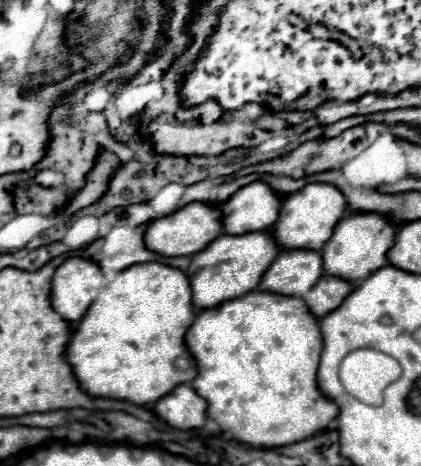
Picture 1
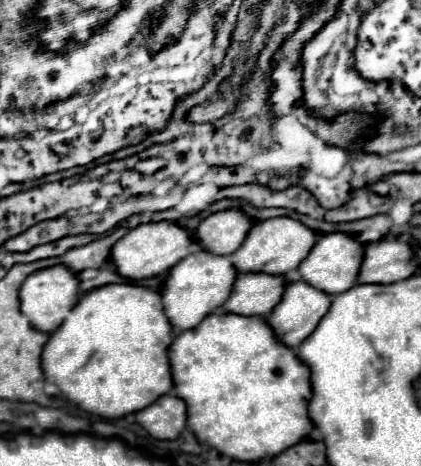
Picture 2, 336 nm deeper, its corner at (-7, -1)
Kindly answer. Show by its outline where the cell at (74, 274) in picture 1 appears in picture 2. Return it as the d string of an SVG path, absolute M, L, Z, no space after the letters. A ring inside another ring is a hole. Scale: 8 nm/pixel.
M55 265L31 273L31 277L27 277L27 281L23 281L19 289L19 309L23 317L33 329L39 329L43 333L53 333L63 323L65 315L77 301L79 301L79 279L65 265Z

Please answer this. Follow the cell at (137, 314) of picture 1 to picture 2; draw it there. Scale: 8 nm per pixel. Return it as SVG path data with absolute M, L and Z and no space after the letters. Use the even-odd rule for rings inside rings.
M105 285L85 293L75 309L65 317L63 325L51 333L43 347L43 375L49 383L57 385L61 396L87 413L103 419L119 419L147 405L155 403L161 395L173 389L167 347L173 341L171 323L165 317L161 295L141 285Z

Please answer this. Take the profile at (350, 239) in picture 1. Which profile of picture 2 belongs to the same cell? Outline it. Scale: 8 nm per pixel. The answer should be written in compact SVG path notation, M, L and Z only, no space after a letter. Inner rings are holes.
M327 233L327 235L317 237L311 253L301 261L299 275L309 285L315 285L315 289L319 289L327 295L337 295L337 293L345 293L347 289L351 289L355 285L361 261L363 261L361 243L357 243L353 237L349 237L345 233Z

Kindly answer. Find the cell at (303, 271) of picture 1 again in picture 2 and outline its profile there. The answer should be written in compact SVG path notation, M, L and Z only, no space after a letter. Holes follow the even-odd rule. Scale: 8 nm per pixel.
M243 273L235 279L231 297L223 311L245 317L265 317L279 303L283 295L285 277L271 277L267 273Z

